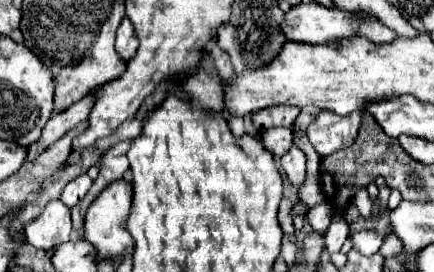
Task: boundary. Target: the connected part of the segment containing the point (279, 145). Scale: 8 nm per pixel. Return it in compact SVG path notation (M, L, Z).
M270 128L262 134L264 146L274 154L274 156L284 156L290 146L294 144L294 136L290 128Z

